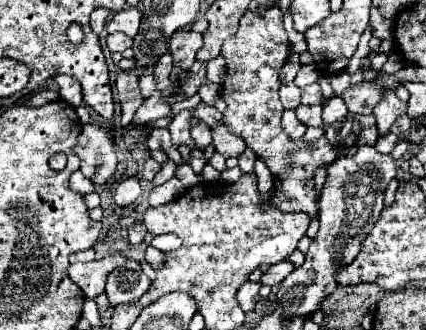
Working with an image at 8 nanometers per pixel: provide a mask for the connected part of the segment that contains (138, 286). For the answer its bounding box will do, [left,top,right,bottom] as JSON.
[107,261,151,307]

